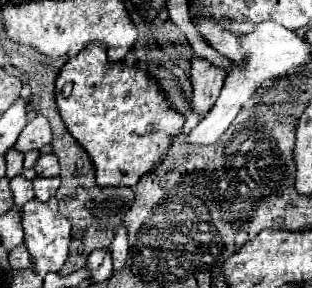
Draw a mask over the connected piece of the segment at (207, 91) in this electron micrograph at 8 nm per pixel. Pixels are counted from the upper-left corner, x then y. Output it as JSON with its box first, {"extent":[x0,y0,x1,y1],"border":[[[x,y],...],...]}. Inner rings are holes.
{"extent":[190,58,226,116],"border":[[[194,58],[192,60],[192,98],[190,98],[190,108],[204,116],[212,110],[220,88],[224,86],[226,72],[214,68],[210,62],[204,58]]]}

